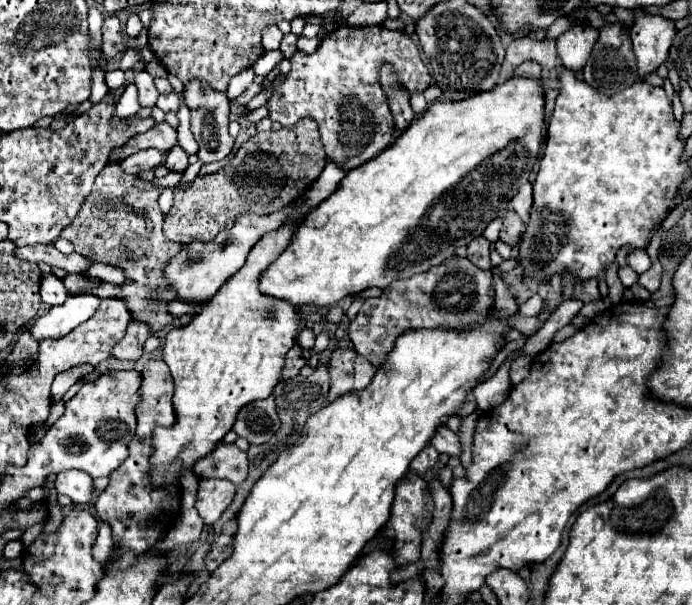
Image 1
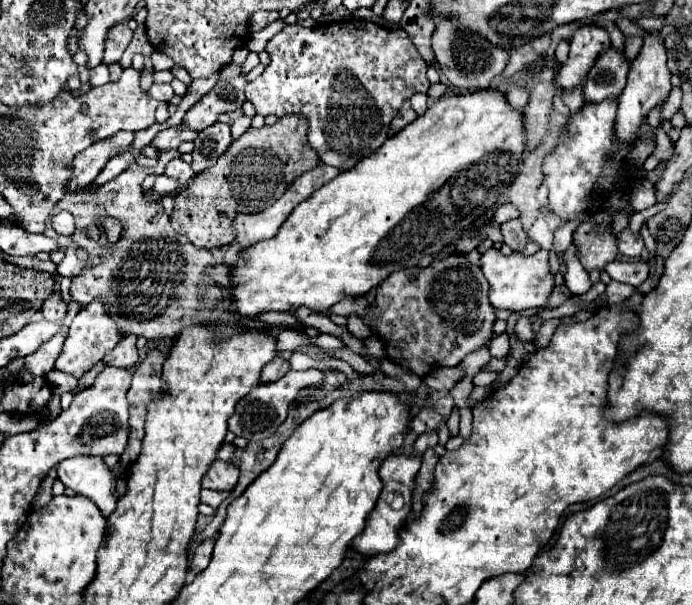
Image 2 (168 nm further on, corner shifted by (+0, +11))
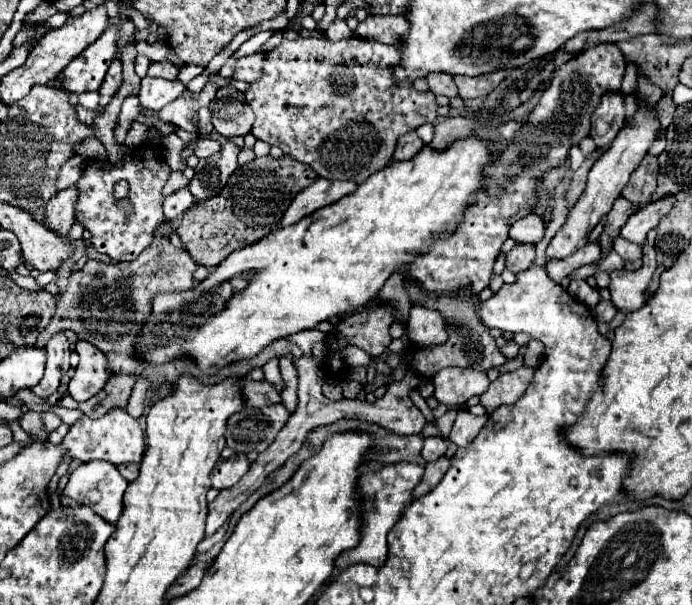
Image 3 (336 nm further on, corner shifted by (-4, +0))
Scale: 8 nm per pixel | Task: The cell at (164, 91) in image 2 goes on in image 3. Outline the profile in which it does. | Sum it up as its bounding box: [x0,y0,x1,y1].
[138,76,186,109]

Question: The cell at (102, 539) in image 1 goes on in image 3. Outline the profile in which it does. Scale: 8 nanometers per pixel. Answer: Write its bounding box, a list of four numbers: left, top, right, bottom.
[64,461,128,525]

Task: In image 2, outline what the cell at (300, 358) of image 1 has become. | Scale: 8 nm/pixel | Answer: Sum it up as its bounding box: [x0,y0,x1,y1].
[262,356,290,382]

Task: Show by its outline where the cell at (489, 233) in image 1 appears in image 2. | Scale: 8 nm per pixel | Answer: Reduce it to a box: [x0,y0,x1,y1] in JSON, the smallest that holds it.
[494,204,520,224]

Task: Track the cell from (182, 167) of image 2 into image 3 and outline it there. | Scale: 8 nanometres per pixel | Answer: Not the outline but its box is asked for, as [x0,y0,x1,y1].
[164,187,194,221]

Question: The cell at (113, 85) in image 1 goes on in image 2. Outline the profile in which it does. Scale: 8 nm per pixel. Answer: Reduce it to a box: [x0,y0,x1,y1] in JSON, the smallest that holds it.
[90,64,110,86]

